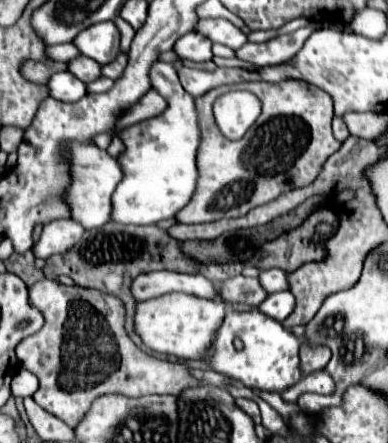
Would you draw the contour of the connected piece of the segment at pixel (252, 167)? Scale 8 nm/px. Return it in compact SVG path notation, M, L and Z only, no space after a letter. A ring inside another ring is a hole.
M286 79L280 83L268 83L268 81L246 81L238 85L222 85L206 95L196 99L196 109L198 109L198 121L202 125L202 145L198 147L198 189L194 193L194 201L186 205L178 213L178 223L210 223L218 219L234 219L234 217L244 217L250 209L270 203L282 193L294 191L308 187L322 171L322 165L326 159L340 149L340 141L332 135L332 117L334 117L334 107L332 107L332 97L322 91L316 85L310 85L306 81L296 81L296 79ZM230 89L246 89L254 93L260 103L262 103L262 115L256 119L256 123L248 129L246 137L238 141L230 141L222 135L218 129L214 115L212 115L212 103L216 97Z

